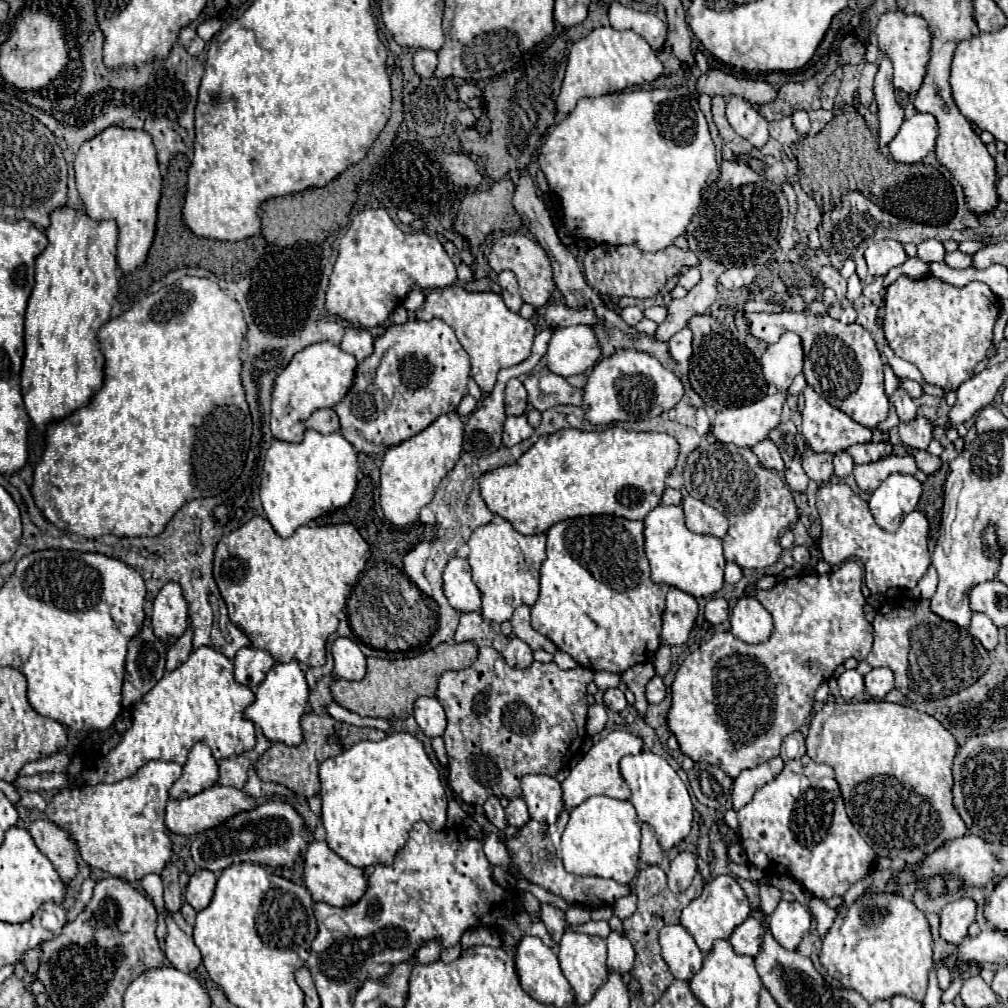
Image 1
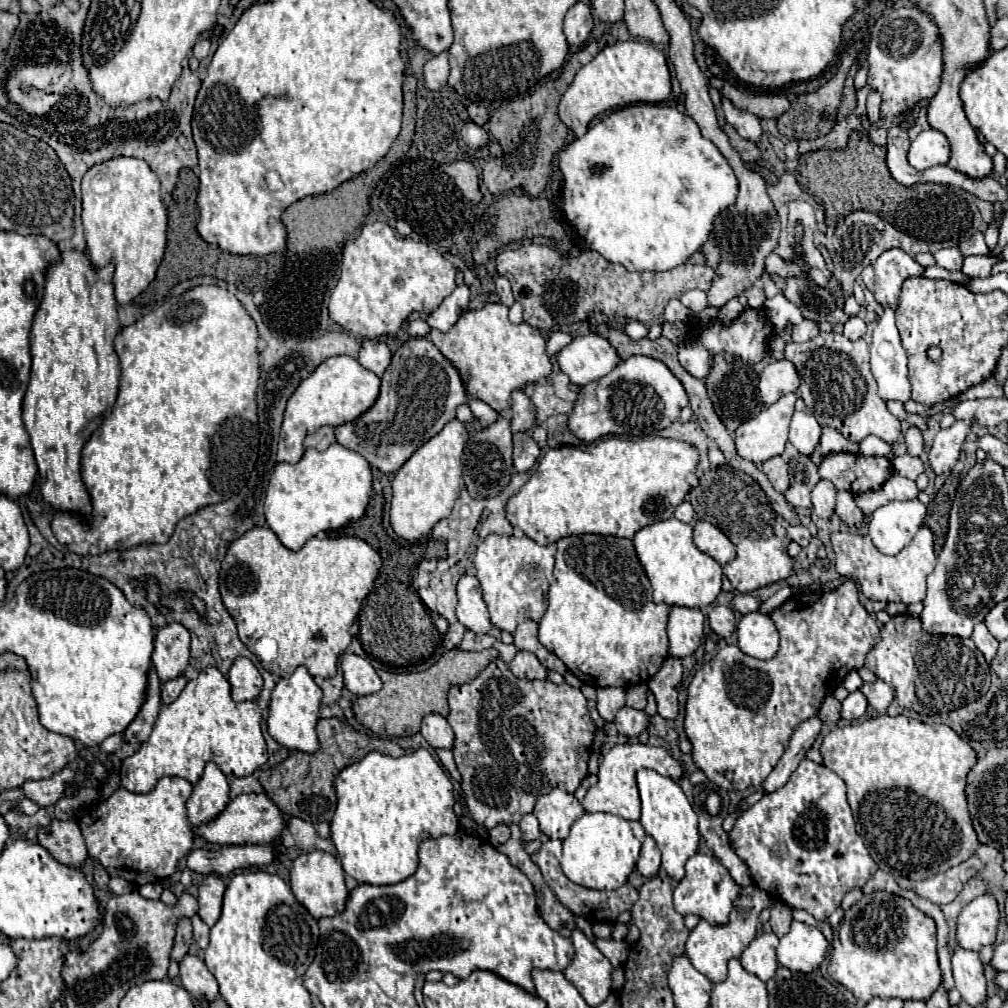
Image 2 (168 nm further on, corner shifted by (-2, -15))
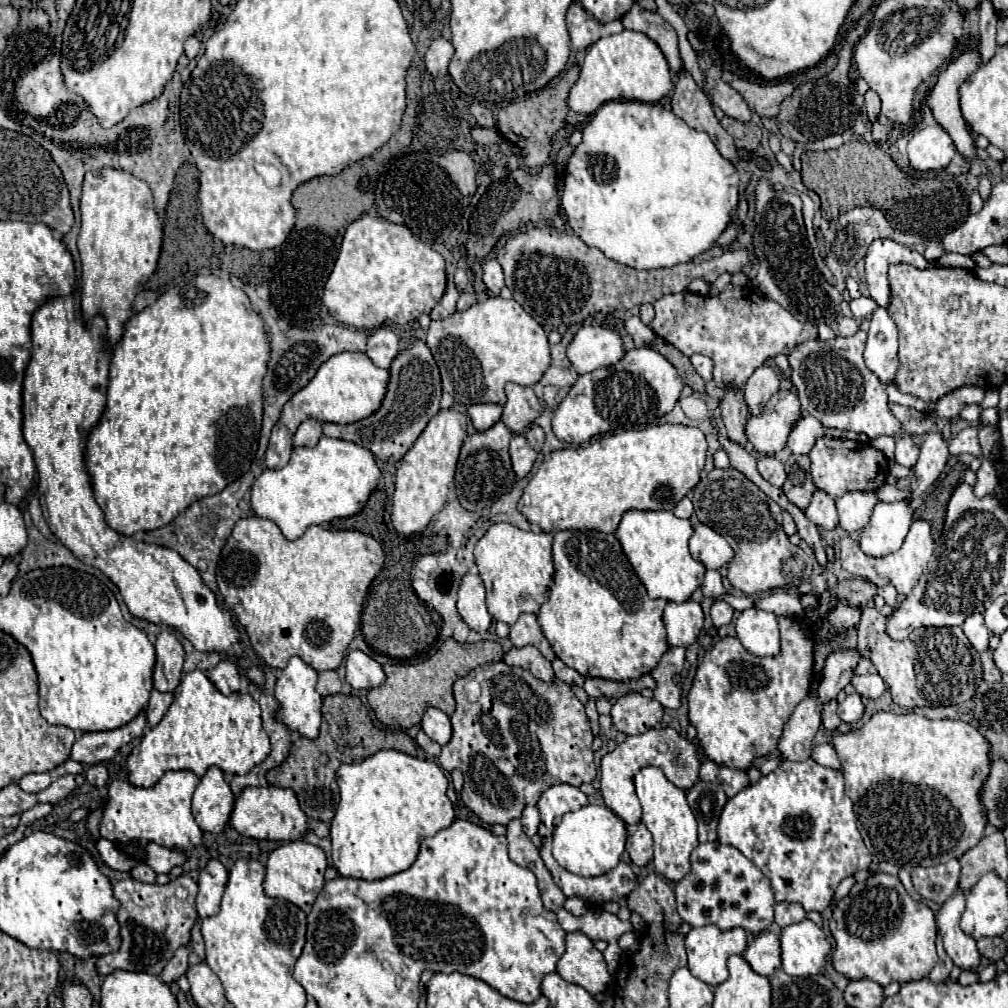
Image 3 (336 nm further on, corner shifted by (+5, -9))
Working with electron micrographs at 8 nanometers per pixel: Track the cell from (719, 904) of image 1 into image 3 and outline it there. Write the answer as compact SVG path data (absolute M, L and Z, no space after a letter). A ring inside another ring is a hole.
M715 925L695 927L685 937L689 955L689 971L703 983L715 987L729 977L729 955L743 953L747 947L747 933L743 929L719 931Z

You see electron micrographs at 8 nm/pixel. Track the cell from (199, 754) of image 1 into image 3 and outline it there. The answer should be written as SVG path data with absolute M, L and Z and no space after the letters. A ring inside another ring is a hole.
M211 767L193 795L193 815L203 831L223 833L229 829L229 817L235 805L235 795L219 767Z

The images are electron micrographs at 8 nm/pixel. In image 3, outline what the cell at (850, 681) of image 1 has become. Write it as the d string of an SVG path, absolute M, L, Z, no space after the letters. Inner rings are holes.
M859 693L847 695L845 701L839 703L839 707L837 707L837 715L839 715L841 721L845 721L845 723L855 723L855 721L859 721L859 719L863 717L863 711L865 711L865 707L863 707L863 701L861 701Z

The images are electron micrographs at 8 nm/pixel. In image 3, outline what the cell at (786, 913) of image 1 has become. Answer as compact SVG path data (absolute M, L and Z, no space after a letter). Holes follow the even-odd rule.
M813 921L789 925L781 931L783 971L791 977L813 977L823 973L831 943Z

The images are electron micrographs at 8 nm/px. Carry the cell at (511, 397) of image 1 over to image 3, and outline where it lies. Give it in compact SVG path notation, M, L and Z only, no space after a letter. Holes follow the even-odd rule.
M509 383L505 391L507 391L507 403L503 407L501 421L507 425L507 429L519 435L541 415L543 405L537 399L533 387Z

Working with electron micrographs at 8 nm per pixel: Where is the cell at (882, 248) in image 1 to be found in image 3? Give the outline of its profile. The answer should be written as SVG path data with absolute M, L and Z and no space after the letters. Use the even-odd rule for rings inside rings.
M875 239L865 255L865 281L869 287L869 295L879 307L889 307L891 301L887 283L887 267L891 263L909 263L919 269L927 269L933 265L913 247L899 245L891 239Z

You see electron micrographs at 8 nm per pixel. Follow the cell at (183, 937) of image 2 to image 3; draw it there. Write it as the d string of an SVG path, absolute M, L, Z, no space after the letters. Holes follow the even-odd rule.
M179 947L175 957L169 961L169 965L163 969L161 973L161 979L171 985L173 981L177 981L179 977L183 977L187 973L187 949L185 947Z

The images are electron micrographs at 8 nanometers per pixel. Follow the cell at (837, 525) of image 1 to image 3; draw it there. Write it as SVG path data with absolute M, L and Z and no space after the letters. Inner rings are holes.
M913 521L911 529L909 529L909 533L907 533L907 537L905 537L905 541L903 541L903 547L901 547L899 551L887 555L887 557L881 557L881 559L867 557L867 555L859 549L857 541L853 541L851 537L843 537L843 539L839 541L839 545L841 545L841 561L843 561L843 567L845 567L849 573L861 575L861 577L869 579L869 581L875 583L875 585L883 585L883 583L889 581L889 583L897 589L897 593L901 593L901 595L909 595L909 593L913 591L913 587L917 585L919 577L921 577L923 571L927 569L927 561L929 561L929 557L933 555L933 547L935 547L935 545L933 545L933 539L931 539L931 527L929 527L927 521Z

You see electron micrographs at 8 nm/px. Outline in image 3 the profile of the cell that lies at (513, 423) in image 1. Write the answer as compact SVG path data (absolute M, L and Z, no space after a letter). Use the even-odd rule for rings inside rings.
M513 435L509 453L511 453L511 461L513 461L513 469L515 469L517 477L521 477L521 479L527 477L537 459L537 453L529 447L527 439L523 435Z

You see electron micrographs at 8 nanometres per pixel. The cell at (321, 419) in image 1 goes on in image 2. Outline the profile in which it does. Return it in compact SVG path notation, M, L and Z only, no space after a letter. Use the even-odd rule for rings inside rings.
M320 427L316 433L312 433L312 435L308 435L304 439L304 445L306 447L314 447L318 451L326 451L332 443L336 443L334 427Z

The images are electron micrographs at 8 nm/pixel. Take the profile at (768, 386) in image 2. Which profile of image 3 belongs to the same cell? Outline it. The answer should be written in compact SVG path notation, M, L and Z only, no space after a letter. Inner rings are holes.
M763 365L763 367L755 369L755 373L747 379L745 389L743 389L745 403L747 403L751 415L761 415L767 401L773 397L773 393L777 393L779 381L781 379L773 367Z

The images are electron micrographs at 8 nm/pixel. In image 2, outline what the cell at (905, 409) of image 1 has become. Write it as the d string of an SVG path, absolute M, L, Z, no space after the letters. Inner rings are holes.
M908 427L908 431L904 433L904 443L908 445L908 453L910 455L920 455L922 453L922 433L918 427Z

